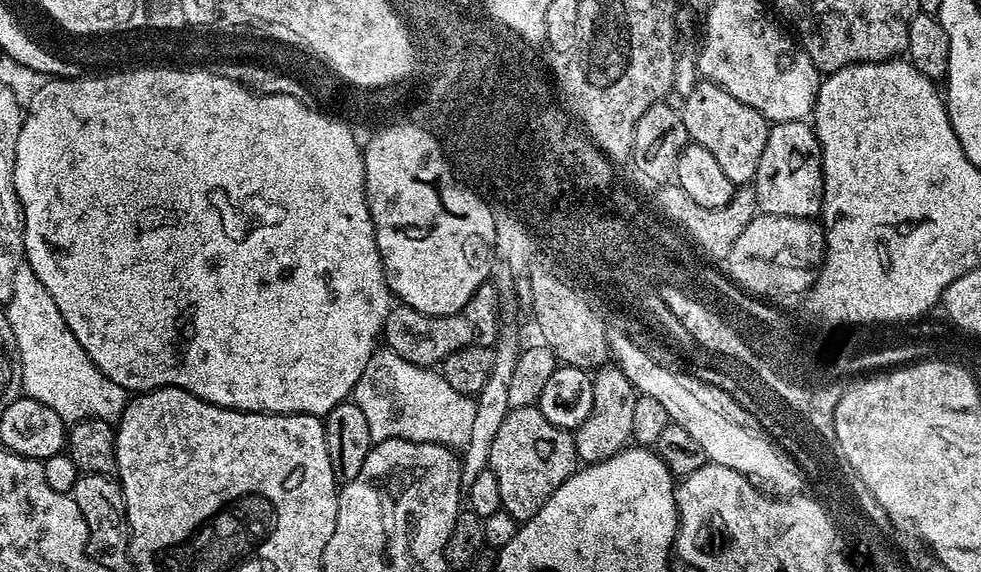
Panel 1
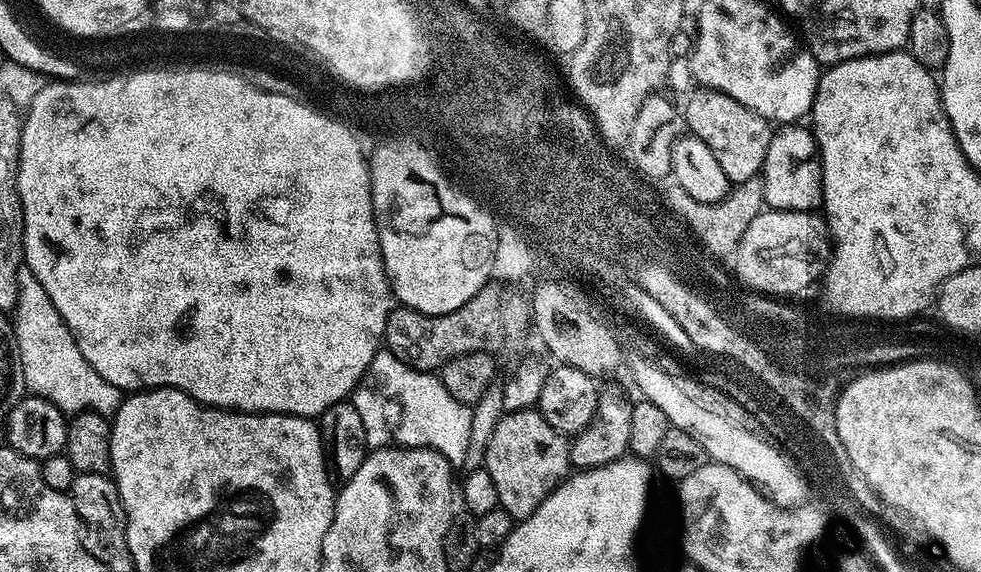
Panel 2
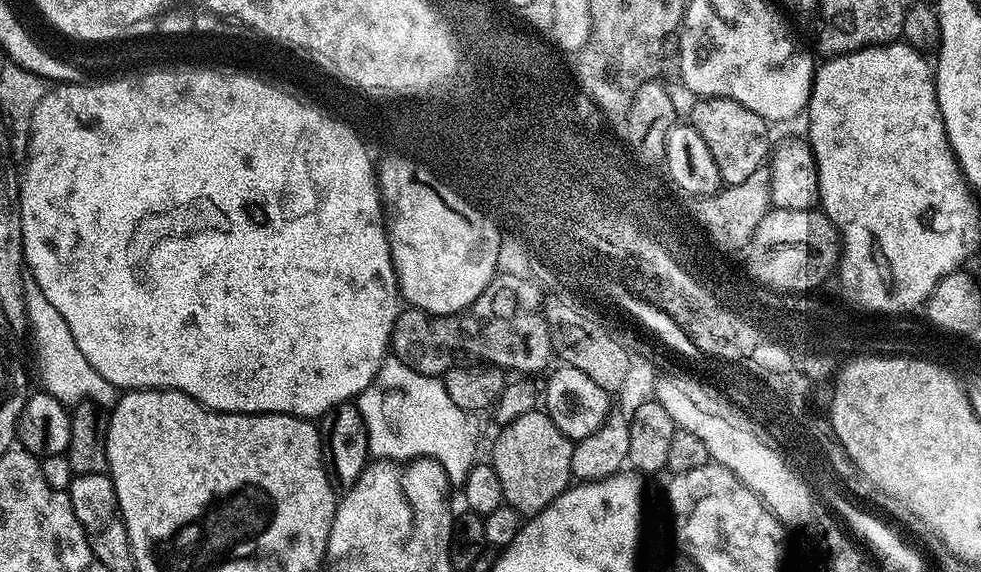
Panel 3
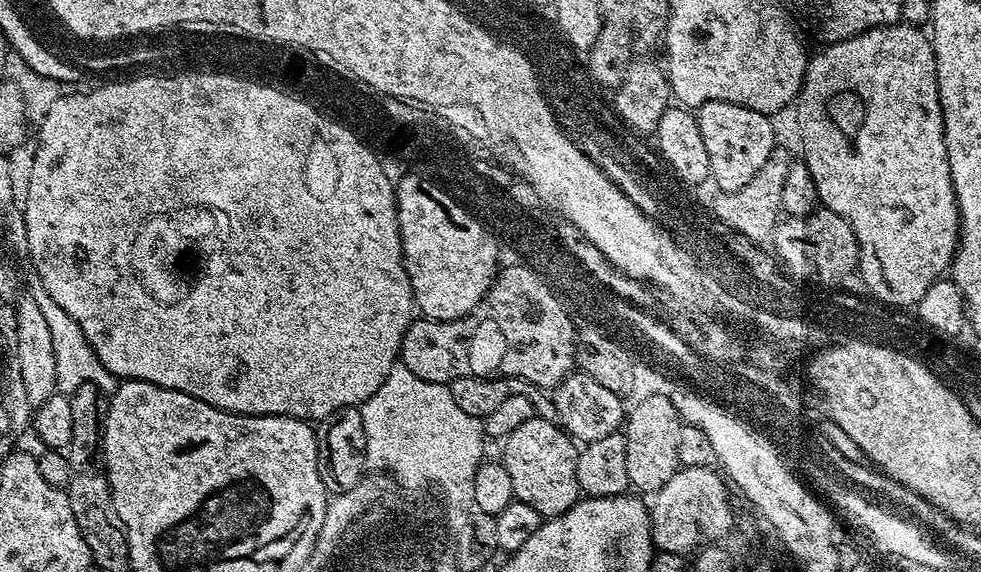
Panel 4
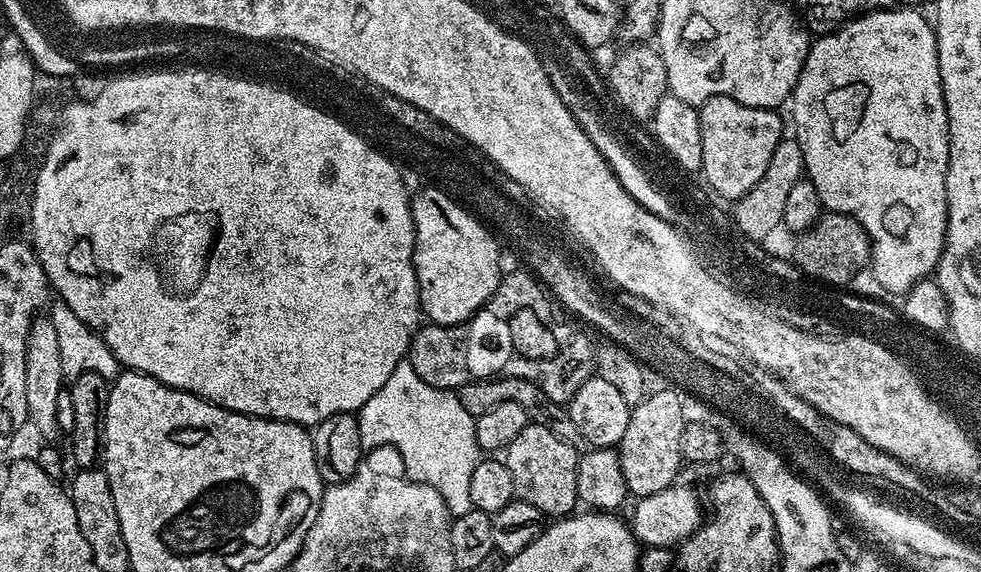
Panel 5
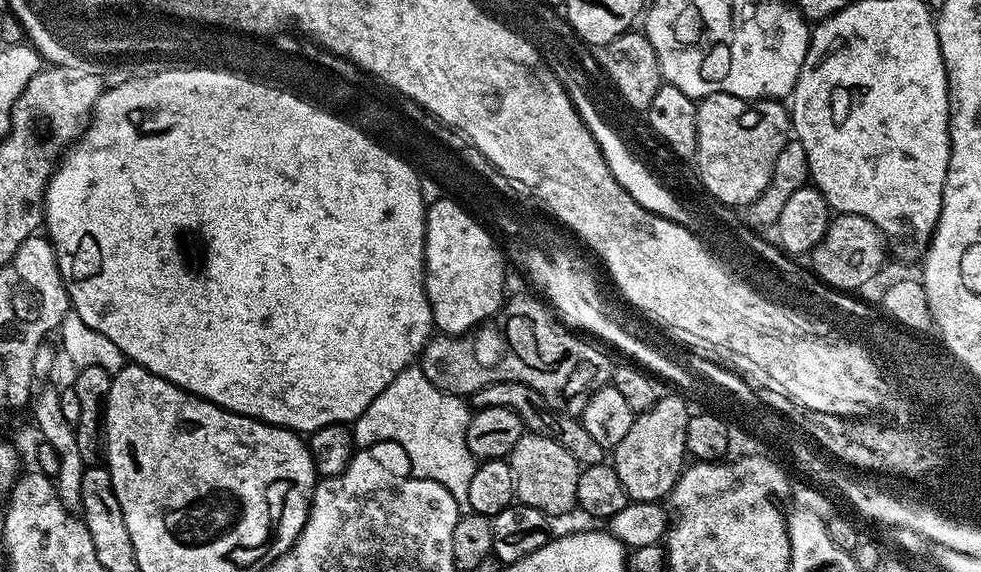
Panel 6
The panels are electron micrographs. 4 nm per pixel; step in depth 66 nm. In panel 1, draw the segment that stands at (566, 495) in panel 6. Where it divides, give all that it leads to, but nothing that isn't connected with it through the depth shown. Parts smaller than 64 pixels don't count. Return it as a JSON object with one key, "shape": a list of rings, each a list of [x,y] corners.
{"shape":[[[539,407],[513,408],[502,419],[498,434],[491,443],[487,466],[498,478],[500,506],[517,522],[534,518],[538,510],[566,482],[566,478],[577,471],[576,442],[573,433],[567,428],[546,422]]]}

